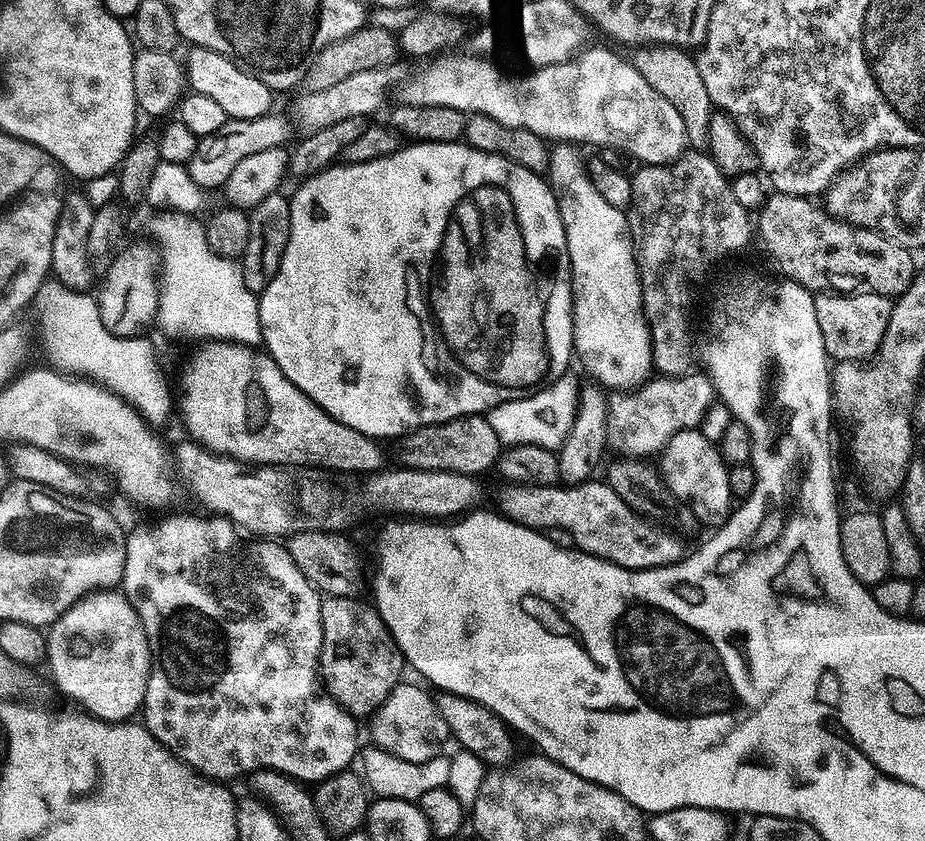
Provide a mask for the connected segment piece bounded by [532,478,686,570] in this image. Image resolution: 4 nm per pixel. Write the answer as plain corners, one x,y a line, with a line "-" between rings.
593,478
585,484
570,484
537,488
532,500
536,507
535,527
540,530
561,528
570,530
573,545
579,551
596,556
623,568
665,568
683,560
686,547
677,533
657,527
651,520
640,516
603,479

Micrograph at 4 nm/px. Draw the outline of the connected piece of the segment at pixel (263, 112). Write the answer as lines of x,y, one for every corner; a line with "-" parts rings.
193,47
191,51
188,60
186,59
186,75
188,88
195,95
205,96
211,98
213,102
218,102
225,115
233,121
262,118
273,111
274,92
266,86
266,82
262,82
251,72
240,67
229,56
223,56
209,48

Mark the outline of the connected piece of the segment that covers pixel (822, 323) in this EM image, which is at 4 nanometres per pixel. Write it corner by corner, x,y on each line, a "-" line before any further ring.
873,292
855,294
820,294
814,302
814,314
818,318
818,330
822,330
822,342
826,354
836,362
855,360
868,362
880,351
880,343
890,322
893,301

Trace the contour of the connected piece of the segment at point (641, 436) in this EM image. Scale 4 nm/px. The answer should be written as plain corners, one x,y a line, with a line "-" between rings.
692,375
660,376
638,388
613,391
608,396
608,448
620,452
616,454
624,458
652,458
663,452
674,434
687,428
699,428
706,410
714,402
714,389
707,375

